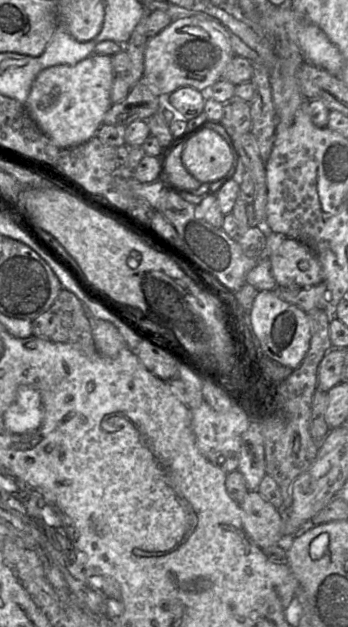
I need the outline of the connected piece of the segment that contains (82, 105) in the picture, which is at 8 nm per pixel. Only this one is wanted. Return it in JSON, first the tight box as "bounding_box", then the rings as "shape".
{"bounding_box":[25,54,115,149],"shape":[[[91,54],[75,65],[54,65],[34,79],[25,107],[40,130],[59,149],[81,145],[94,136],[111,107],[111,88],[115,72],[111,56]]]}

